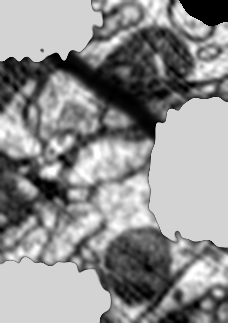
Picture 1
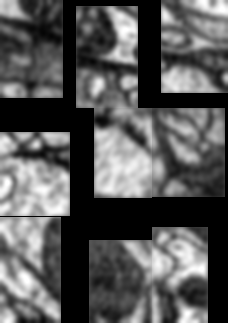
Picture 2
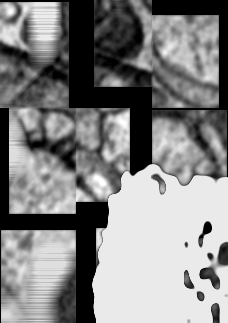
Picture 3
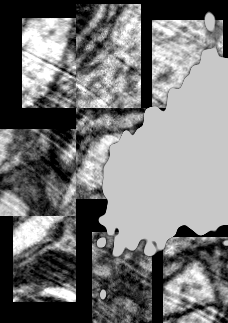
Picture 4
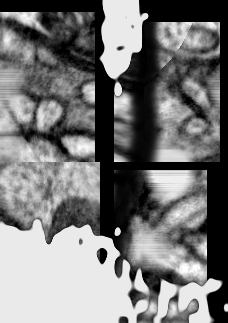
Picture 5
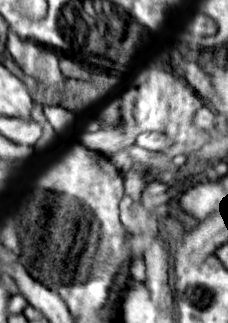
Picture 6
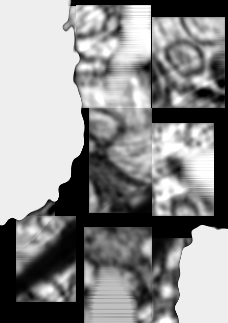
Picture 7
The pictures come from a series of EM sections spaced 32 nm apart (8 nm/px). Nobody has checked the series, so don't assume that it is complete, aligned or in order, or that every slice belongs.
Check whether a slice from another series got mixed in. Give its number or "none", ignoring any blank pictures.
4

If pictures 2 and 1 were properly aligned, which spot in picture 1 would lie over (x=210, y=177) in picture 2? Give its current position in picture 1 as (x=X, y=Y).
(x=29, y=190)

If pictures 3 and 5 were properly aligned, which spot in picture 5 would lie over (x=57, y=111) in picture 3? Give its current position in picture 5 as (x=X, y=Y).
(x=47, y=98)

